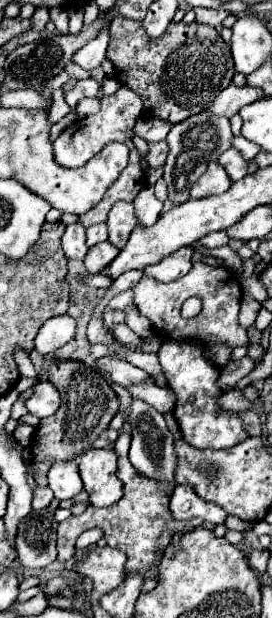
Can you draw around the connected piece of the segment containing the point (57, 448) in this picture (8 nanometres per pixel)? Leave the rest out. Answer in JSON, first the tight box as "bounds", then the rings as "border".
{"bounds":[32,361,118,485],"border":[[[74,361],[52,365],[52,375],[48,379],[58,389],[62,397],[62,405],[54,415],[40,421],[36,429],[36,437],[32,441],[34,443],[32,461],[38,467],[36,471],[38,485],[46,485],[46,473],[54,461],[74,459],[78,453],[82,453],[98,439],[98,435],[108,427],[112,417],[118,413],[116,393],[110,389],[106,379],[88,365],[74,363]]]}

